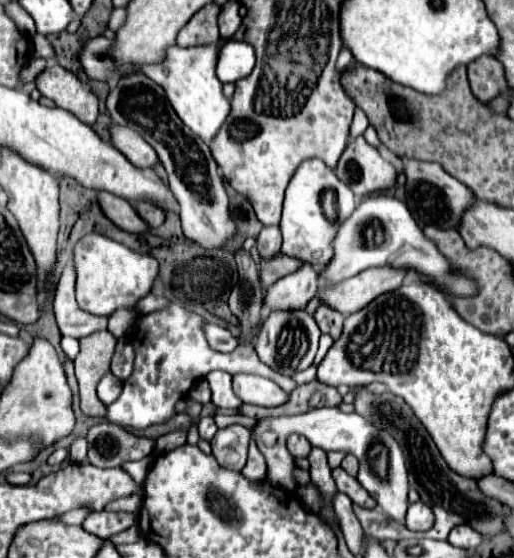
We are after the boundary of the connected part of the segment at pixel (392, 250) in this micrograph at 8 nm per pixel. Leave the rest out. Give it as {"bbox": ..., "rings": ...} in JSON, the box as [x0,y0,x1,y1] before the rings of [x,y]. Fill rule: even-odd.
{"bbox":[320,193,476,297],"rings":[[[372,193],[368,197],[364,197],[360,201],[360,205],[354,209],[354,213],[340,225],[334,241],[332,241],[332,249],[334,249],[334,257],[322,267],[320,277],[324,279],[326,285],[334,285],[340,283],[348,277],[354,277],[356,273],[364,271],[366,267],[382,267],[382,265],[392,265],[392,267],[408,267],[410,271],[418,271],[424,275],[430,275],[438,281],[438,285],[446,287],[450,293],[460,295],[460,297],[468,297],[476,291],[474,281],[468,277],[460,277],[458,273],[454,273],[454,269],[450,267],[450,261],[438,251],[434,249],[436,245],[432,241],[426,241],[422,229],[418,227],[418,223],[414,221],[414,217],[410,215],[408,207],[404,201],[396,199],[394,195],[388,193]],[[366,227],[380,227],[382,229],[382,243],[372,243],[368,245],[364,239],[364,229]]]}

